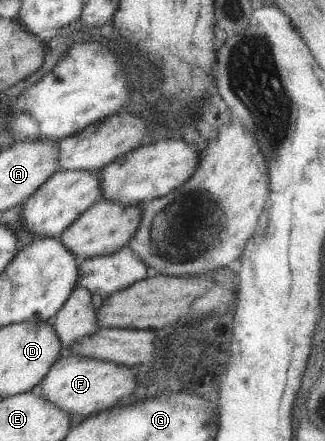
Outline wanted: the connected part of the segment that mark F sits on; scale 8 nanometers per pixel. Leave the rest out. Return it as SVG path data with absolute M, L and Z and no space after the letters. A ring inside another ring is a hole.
M64 354L49 367L47 375L36 387L49 404L63 410L71 421L77 422L111 408L124 397L130 397L136 386L135 372L129 366Z

